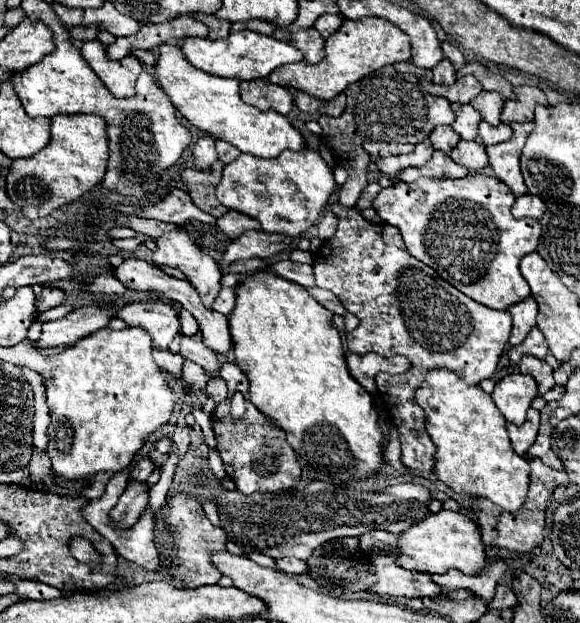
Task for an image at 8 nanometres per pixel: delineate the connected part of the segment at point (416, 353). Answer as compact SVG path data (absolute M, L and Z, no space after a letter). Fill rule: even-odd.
M338 202L332 206L336 206L336 214L340 222L338 222L336 234L330 240L326 240L316 252L316 262L314 262L316 286L334 292L336 298L344 304L344 308L352 312L354 316L358 316L360 320L358 328L346 334L346 344L350 352L356 352L356 354L376 352L380 356L400 354L410 360L412 366L406 374L388 374L388 372L376 374L376 386L394 424L400 430L402 462L412 470L430 472L434 470L434 464L436 464L436 458L434 458L436 446L428 438L428 432L424 426L424 412L414 400L414 394L420 388L424 374L428 374L428 370L446 368L458 374L466 384L478 386L484 378L490 378L496 372L500 354L512 330L512 316L508 310L498 312L498 310L480 306L478 302L472 302L472 298L458 292L452 284L440 278L430 266L410 256L402 242L400 230L392 228L386 222L372 224L364 220L356 208L342 208Z

